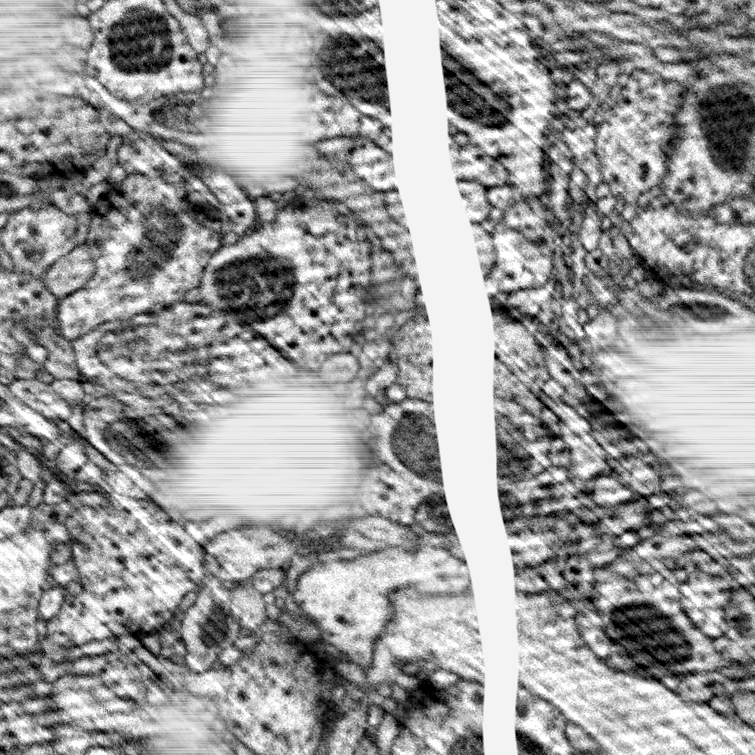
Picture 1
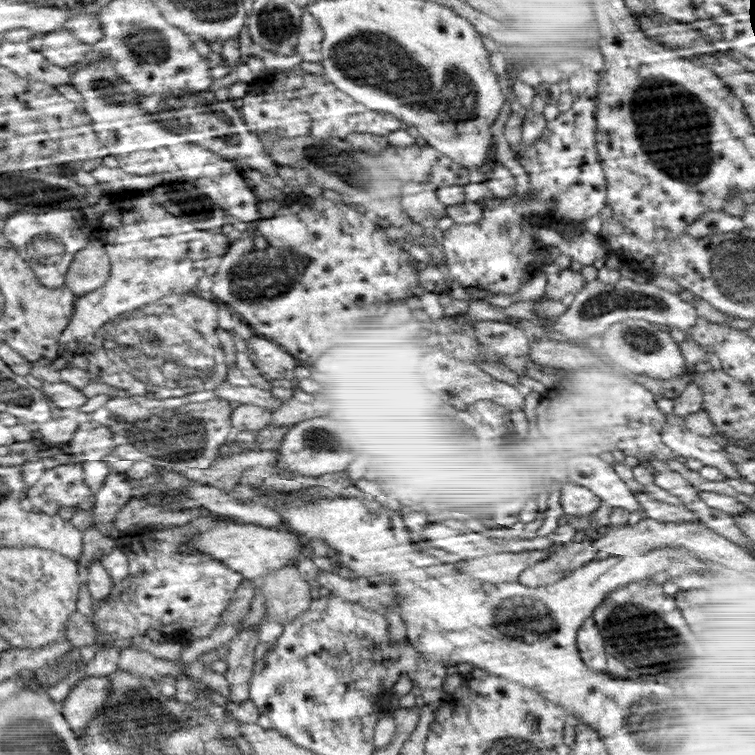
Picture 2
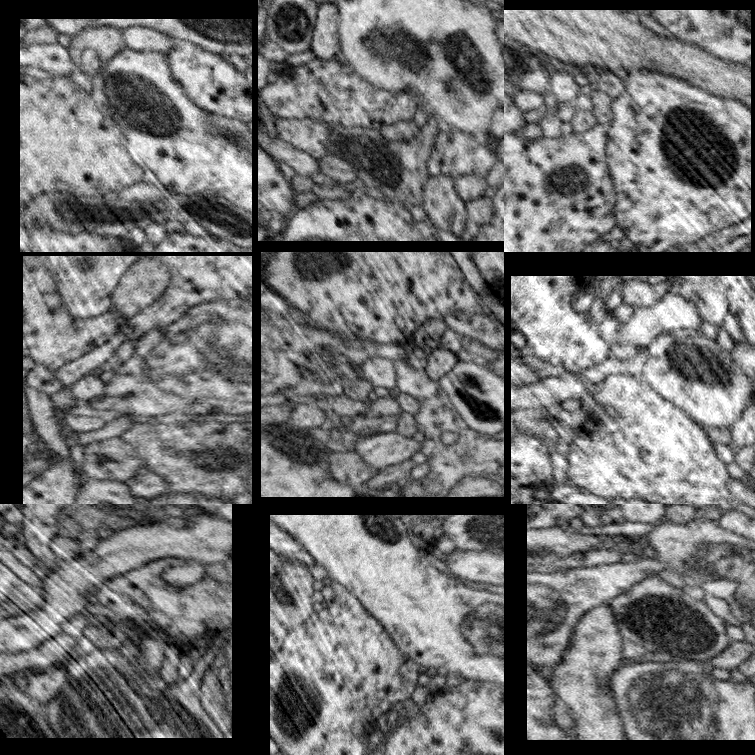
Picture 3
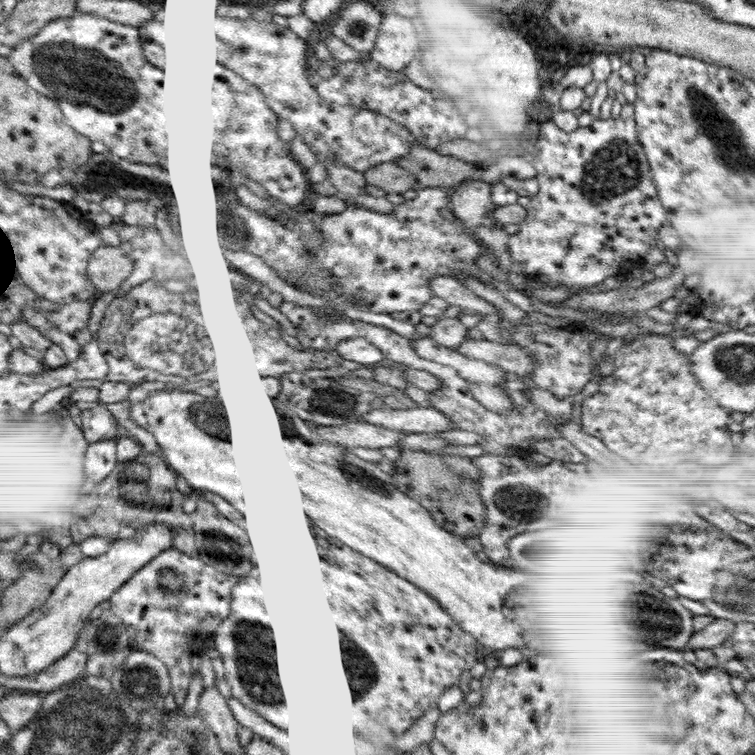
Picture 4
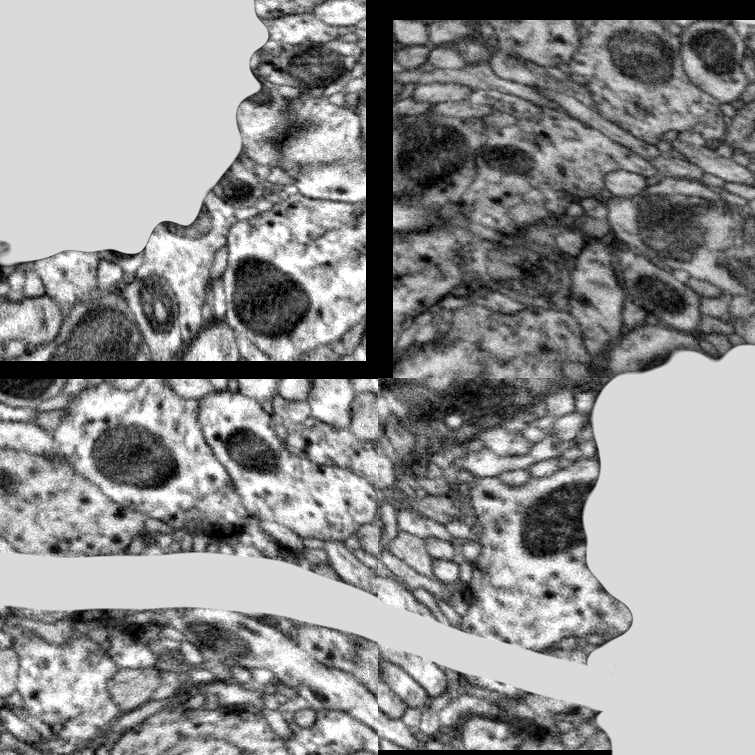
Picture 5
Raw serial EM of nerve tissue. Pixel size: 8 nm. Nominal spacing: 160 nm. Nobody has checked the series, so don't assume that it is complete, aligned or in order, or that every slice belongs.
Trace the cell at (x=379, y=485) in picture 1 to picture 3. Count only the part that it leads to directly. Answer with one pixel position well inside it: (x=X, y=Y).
(x=523, y=471)

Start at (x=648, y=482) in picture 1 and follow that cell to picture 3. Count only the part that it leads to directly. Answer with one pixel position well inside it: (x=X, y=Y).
(x=577, y=499)

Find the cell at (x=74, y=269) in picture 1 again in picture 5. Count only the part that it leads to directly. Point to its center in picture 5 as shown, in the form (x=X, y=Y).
(x=132, y=688)

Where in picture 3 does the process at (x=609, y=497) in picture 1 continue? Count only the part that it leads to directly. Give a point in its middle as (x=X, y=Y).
(x=647, y=509)

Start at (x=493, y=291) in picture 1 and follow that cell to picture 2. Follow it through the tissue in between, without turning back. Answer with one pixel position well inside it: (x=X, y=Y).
(x=567, y=184)

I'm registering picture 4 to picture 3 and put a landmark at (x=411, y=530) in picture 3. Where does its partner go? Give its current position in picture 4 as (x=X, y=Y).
(x=415, y=496)

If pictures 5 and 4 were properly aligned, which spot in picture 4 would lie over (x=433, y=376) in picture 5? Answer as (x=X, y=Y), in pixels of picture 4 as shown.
(x=477, y=739)

